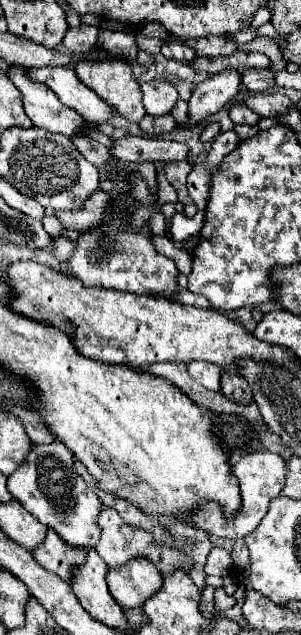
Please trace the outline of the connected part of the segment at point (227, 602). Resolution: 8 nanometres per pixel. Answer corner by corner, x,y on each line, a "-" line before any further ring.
216,589
216,611
222,613
222,611
230,609
234,603
236,603
234,597
228,597
228,595
224,593
224,589

